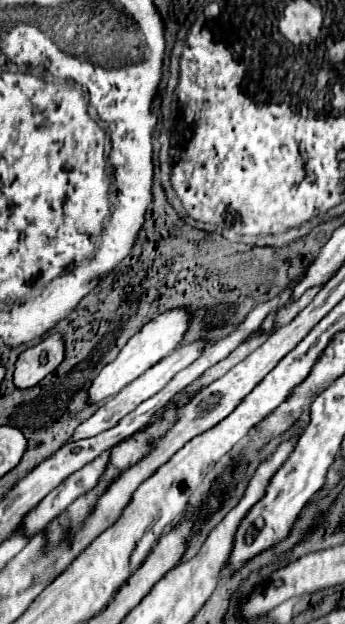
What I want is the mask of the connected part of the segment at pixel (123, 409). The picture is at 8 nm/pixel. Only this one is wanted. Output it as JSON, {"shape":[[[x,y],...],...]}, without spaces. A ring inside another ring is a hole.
{"shape":[[[192,342],[192,344],[188,344],[188,346],[184,346],[184,348],[178,348],[178,350],[174,350],[172,354],[168,354],[166,358],[162,358],[156,366],[152,366],[150,370],[146,370],[140,378],[136,378],[134,382],[130,382],[120,394],[116,394],[114,398],[110,398],[108,402],[104,402],[102,406],[100,406],[100,410],[92,416],[92,418],[88,418],[88,420],[84,420],[78,428],[76,428],[76,432],[74,432],[74,436],[72,436],[72,440],[82,440],[82,438],[90,438],[90,436],[96,436],[96,434],[100,434],[100,432],[104,432],[104,430],[108,430],[108,428],[112,428],[112,426],[116,426],[128,412],[132,412],[136,406],[140,406],[144,400],[148,400],[150,396],[154,396],[158,390],[162,390],[172,378],[174,378],[174,374],[178,374],[182,368],[186,368],[186,366],[190,366],[200,354],[202,354],[202,348],[204,348],[204,342]]]}

